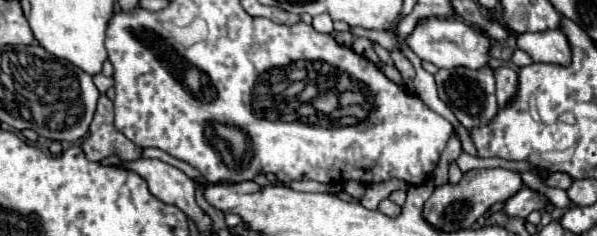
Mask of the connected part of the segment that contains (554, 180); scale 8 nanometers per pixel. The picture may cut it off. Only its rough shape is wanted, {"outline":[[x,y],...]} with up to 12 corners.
{"outline":[[549,173],[545,179],[549,187],[567,187],[573,179],[565,173]]}

